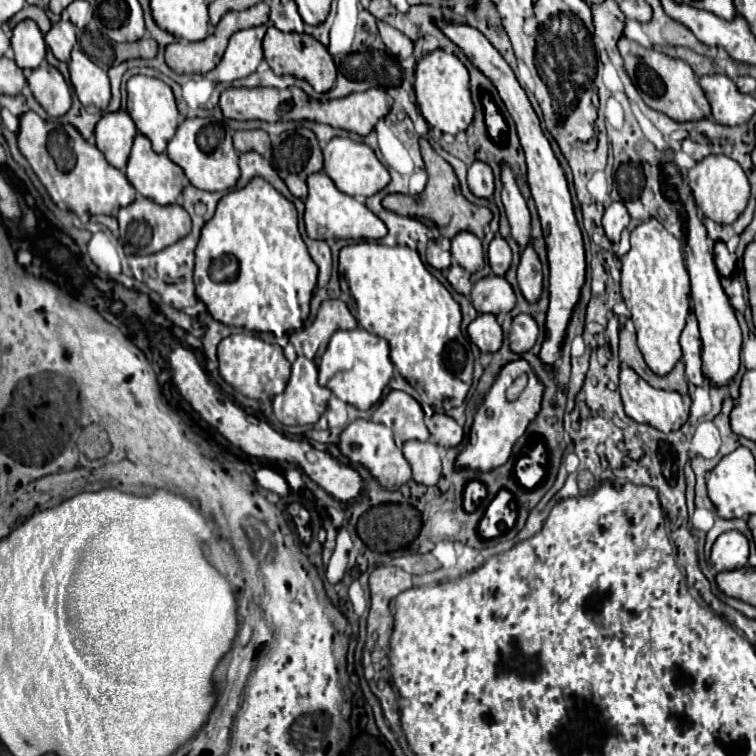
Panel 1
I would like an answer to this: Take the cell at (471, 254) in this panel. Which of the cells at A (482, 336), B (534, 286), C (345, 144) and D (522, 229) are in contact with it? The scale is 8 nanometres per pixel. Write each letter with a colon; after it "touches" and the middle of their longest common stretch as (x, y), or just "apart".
A: apart
B: apart
C: apart
D: apart

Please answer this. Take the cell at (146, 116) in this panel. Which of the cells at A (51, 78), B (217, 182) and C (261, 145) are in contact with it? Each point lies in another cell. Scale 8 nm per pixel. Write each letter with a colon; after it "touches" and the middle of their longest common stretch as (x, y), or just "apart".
A: apart
B: touches (172, 137)
C: apart

